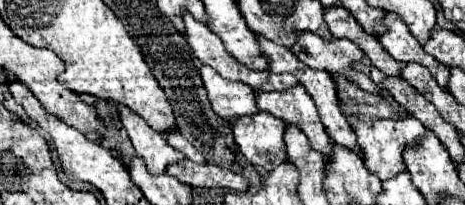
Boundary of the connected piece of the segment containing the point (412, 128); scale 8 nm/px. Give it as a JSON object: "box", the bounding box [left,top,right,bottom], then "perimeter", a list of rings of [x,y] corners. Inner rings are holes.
{"box":[347,115,425,181],"perimeter":[[[347,115],[347,121],[353,125],[357,139],[359,139],[359,147],[365,153],[365,167],[371,173],[375,173],[381,181],[387,181],[387,179],[395,177],[397,173],[407,171],[405,163],[403,163],[405,147],[417,145],[417,141],[421,141],[421,137],[425,137],[425,127],[413,115],[407,115],[401,121],[375,121],[373,125],[363,125],[361,121],[353,121],[353,115]]]}

